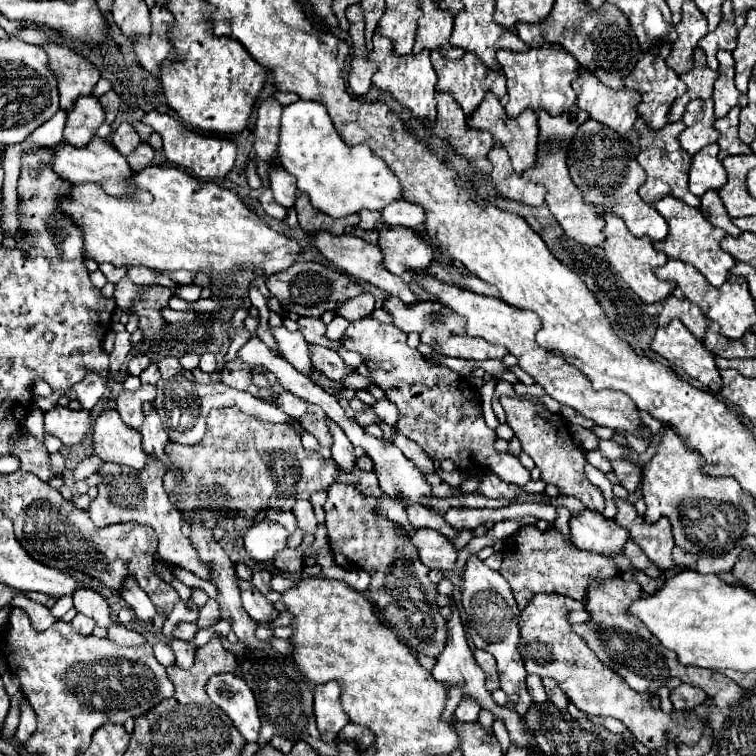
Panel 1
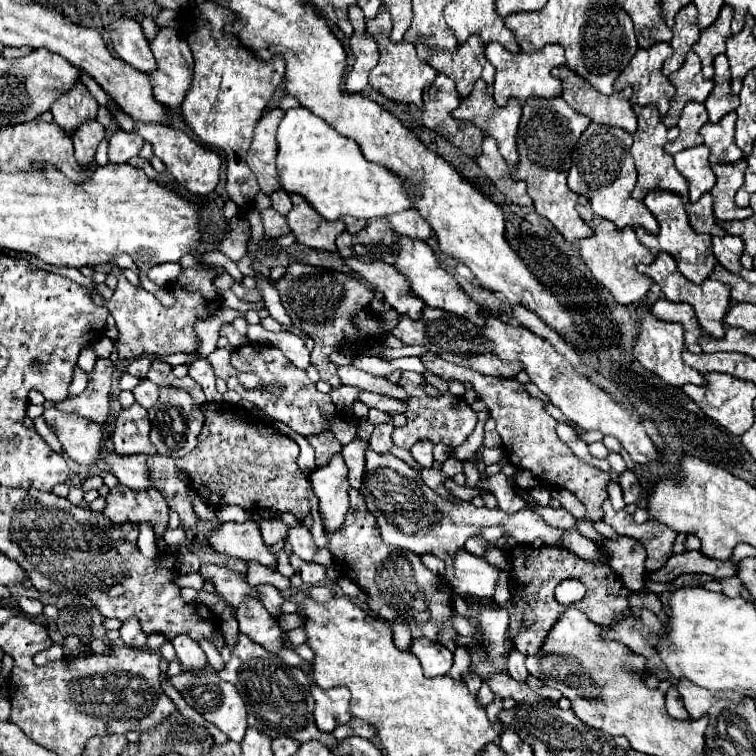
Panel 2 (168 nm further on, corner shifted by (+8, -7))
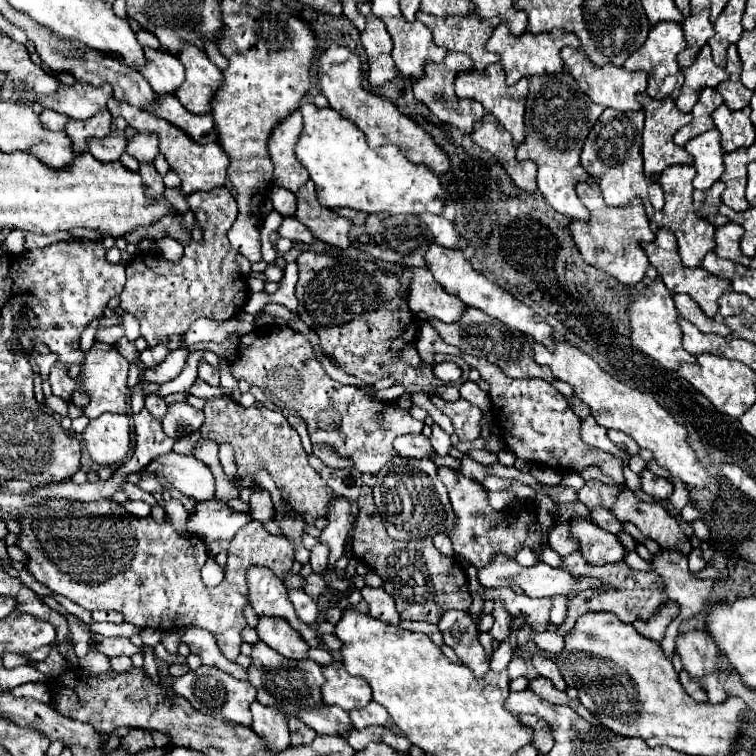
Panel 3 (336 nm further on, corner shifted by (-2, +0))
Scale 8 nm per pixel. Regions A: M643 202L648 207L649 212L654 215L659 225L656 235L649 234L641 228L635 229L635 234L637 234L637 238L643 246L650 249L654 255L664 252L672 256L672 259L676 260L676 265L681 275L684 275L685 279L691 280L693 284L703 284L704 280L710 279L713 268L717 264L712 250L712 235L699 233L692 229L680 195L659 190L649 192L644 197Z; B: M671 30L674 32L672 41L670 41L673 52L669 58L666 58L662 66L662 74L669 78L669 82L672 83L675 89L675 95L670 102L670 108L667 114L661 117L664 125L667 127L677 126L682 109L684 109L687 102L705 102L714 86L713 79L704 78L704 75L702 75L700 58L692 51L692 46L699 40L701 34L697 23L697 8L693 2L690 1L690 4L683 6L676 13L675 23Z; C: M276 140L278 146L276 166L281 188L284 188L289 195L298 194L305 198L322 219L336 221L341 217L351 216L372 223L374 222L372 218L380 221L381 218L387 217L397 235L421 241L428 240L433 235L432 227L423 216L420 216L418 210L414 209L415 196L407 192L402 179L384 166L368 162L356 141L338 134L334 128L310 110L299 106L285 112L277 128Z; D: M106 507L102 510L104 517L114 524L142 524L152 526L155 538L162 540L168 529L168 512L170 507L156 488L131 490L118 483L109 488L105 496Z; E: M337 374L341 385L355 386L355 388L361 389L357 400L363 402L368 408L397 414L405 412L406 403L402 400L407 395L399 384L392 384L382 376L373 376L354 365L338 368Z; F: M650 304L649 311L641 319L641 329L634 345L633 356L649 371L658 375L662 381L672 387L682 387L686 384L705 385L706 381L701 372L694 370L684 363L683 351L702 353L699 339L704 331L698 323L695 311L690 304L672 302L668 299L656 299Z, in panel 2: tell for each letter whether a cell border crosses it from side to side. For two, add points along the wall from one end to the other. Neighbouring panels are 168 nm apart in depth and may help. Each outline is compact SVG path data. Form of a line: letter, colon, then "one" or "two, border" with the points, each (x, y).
A: one
B: two, border (691, 49), (678, 69), (667, 76)
C: two, border (413, 207), (408, 207), (386, 216)
D: one
E: two, border (361, 390), (365, 389), (383, 393), (398, 397), (401, 400)
F: two, border (649, 311), (658, 319), (677, 322), (684, 330), (686, 347)

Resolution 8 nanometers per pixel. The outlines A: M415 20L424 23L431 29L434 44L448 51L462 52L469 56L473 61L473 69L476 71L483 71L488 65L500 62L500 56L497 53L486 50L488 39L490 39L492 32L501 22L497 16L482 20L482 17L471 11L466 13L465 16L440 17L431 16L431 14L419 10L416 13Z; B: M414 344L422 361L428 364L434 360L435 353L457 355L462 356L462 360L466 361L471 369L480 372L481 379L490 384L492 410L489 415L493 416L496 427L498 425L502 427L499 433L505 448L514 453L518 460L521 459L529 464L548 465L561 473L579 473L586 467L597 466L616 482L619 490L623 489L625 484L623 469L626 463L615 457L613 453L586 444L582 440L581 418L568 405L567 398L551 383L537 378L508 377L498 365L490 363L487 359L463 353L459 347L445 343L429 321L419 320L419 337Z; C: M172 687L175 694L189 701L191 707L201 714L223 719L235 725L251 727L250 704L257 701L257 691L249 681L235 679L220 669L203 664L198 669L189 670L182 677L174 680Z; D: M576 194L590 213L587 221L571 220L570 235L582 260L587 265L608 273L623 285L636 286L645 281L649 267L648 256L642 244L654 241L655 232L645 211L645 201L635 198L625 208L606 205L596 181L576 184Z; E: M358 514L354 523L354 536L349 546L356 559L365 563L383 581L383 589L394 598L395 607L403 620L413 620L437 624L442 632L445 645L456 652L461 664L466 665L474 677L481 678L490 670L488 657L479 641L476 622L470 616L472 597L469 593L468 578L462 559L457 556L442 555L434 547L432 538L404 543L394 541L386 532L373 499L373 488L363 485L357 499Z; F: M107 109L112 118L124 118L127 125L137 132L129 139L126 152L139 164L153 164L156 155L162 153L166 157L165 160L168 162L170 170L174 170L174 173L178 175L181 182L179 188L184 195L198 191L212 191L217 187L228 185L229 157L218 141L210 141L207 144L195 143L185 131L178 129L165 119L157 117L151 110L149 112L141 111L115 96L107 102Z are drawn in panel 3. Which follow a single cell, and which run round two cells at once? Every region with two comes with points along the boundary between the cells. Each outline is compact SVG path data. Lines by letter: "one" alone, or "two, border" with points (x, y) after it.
A: one
B: one
C: one
D: one
E: two, border (468, 611), (447, 609), (439, 617), (437, 624)
F: two, border (137, 132), (143, 130), (152, 132), (157, 137), (158, 150), (160, 152)

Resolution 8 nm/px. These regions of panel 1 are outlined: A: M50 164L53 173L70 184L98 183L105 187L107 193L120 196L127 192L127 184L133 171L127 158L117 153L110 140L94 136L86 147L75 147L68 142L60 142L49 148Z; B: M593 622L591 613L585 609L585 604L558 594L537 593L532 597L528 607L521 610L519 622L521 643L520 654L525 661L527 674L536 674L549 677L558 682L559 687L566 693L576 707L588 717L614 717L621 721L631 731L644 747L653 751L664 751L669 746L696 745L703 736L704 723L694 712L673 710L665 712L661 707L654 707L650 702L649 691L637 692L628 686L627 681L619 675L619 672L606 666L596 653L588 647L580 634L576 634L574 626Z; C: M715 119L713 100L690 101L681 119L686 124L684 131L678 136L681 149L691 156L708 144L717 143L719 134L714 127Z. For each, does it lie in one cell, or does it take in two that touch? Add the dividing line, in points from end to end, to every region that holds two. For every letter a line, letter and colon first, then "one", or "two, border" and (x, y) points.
A: one
B: one
C: one

